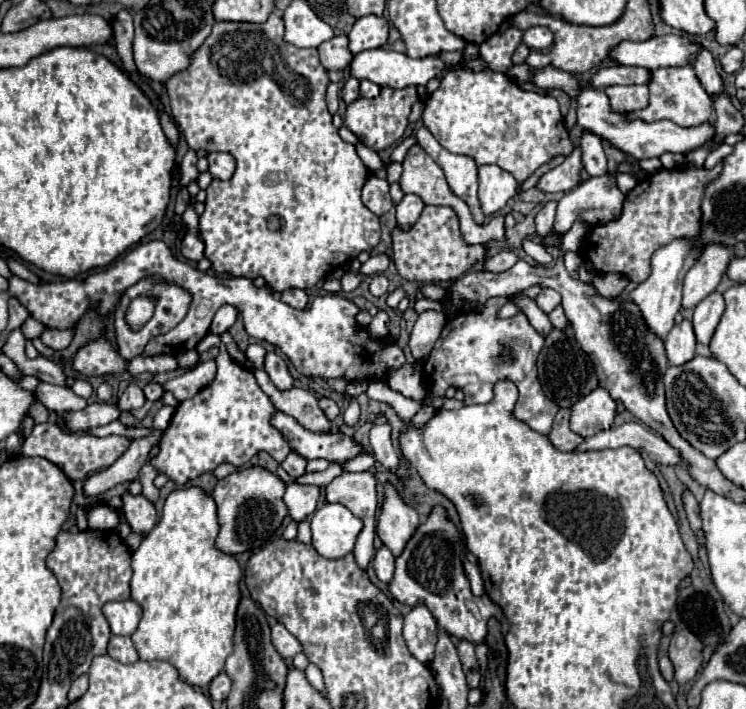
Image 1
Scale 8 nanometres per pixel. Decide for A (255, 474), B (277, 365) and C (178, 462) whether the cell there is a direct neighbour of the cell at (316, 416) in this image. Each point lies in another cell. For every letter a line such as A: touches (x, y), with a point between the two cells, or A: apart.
A: apart
B: touches (274, 383)
C: touches (263, 391)

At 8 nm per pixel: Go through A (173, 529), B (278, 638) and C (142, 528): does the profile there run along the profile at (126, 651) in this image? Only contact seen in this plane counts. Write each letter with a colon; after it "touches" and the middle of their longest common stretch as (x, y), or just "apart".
A: touches (135, 647)
B: apart
C: apart

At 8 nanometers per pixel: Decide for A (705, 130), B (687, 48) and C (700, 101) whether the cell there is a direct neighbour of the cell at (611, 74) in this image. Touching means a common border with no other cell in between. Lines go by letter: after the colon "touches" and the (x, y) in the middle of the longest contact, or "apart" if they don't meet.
A: touches (594, 87)
B: touches (634, 65)
C: touches (648, 77)

